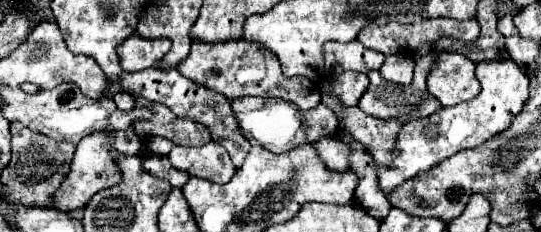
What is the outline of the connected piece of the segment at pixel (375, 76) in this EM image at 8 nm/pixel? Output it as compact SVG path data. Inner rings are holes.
M427 54L415 64L415 78L411 86L399 86L381 78L379 72L369 72L369 86L359 100L359 108L375 118L403 118L413 112L417 104L429 96L427 74L435 56Z

